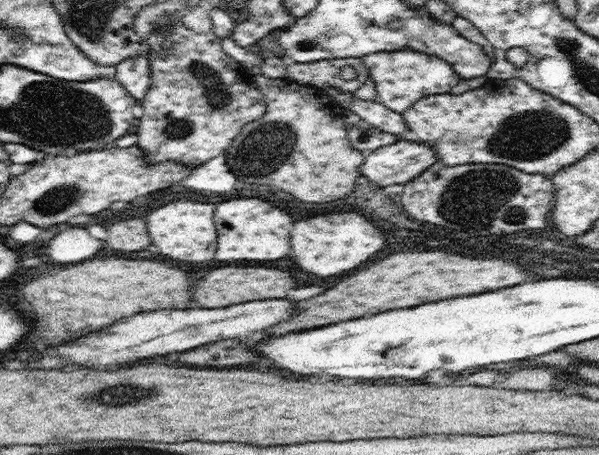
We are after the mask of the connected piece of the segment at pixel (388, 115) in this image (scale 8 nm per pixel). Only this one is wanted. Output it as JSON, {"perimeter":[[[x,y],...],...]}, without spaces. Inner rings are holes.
{"perimeter":[[[334,86],[326,88],[326,93],[340,106],[345,109],[354,111],[360,118],[368,121],[372,126],[384,131],[394,134],[398,139],[406,138],[408,134],[408,125],[404,117],[387,106],[384,106],[377,100],[354,100],[352,92],[340,92]]]}

